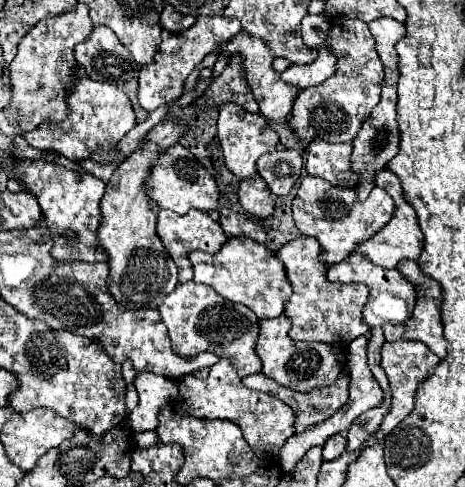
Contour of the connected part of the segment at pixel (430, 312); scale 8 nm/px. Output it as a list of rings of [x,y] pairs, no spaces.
[[[403,259],[397,269],[401,271],[401,275],[413,283],[415,291],[417,291],[417,299],[415,299],[415,307],[411,311],[411,319],[407,319],[407,323],[401,323],[401,325],[383,325],[383,333],[385,333],[385,339],[387,341],[399,341],[399,339],[413,339],[413,341],[423,341],[435,355],[439,355],[441,359],[445,357],[445,347],[447,347],[447,341],[443,337],[443,325],[441,325],[441,309],[439,309],[439,303],[441,303],[441,287],[439,283],[435,283],[435,279],[431,279],[429,275],[425,275],[419,265],[411,259]]]

